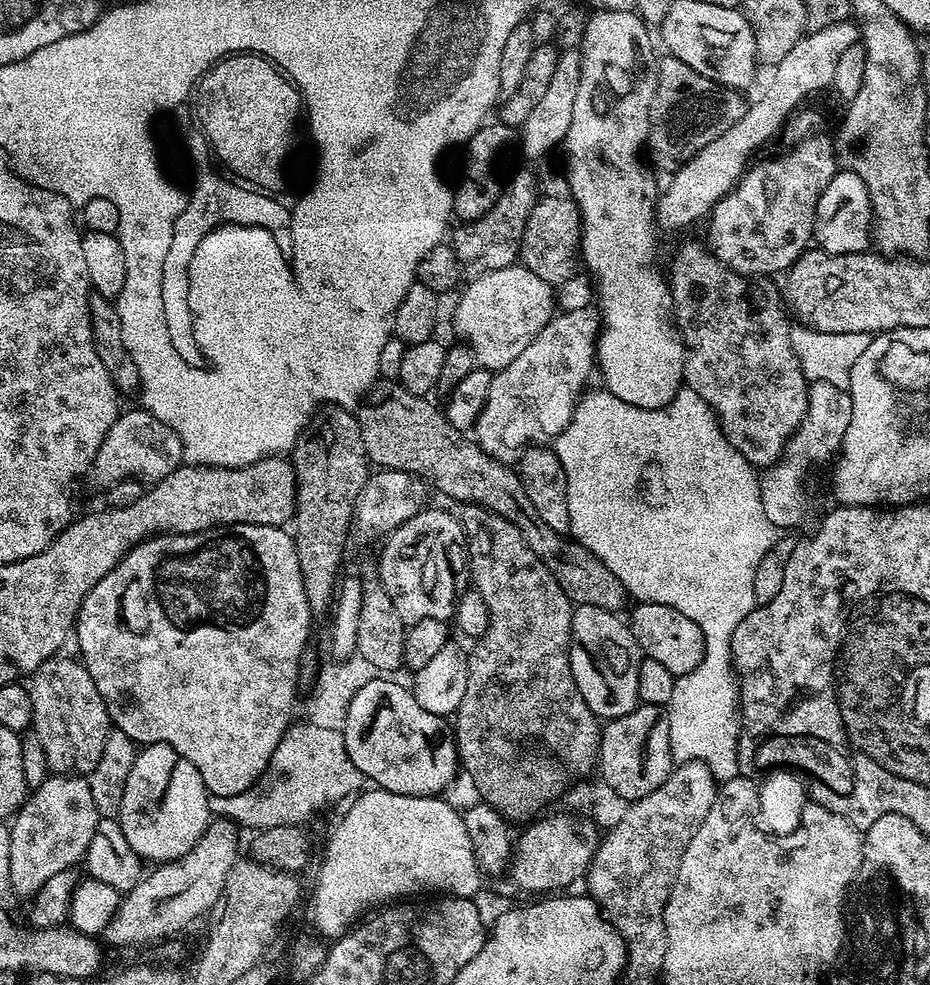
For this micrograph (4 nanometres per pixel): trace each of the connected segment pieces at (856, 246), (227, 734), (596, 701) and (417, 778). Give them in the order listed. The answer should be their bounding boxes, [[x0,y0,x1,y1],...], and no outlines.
[[814,170,873,254],[74,524,314,796],[568,604,642,722],[342,678,461,796]]

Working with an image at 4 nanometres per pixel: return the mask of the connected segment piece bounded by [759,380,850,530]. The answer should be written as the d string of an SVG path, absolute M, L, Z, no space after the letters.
M811 381L808 385L808 409L802 418L802 422L793 432L784 452L772 465L759 473L760 497L762 498L762 510L766 518L770 518L772 525L777 530L784 528L796 528L804 520L808 512L808 492L804 489L804 479L808 476L808 467L811 464L820 464L823 460L831 461L839 453L840 443L846 434L846 426L850 424L850 398L845 389L834 386L830 382Z

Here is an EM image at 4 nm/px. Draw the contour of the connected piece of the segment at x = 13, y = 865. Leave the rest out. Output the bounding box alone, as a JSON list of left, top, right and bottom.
[10,774,102,898]

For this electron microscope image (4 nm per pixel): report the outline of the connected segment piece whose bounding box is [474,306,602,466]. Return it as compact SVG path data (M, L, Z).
M592 306L569 312L561 311L553 315L552 321L538 333L534 342L530 342L530 346L526 346L526 350L522 350L522 354L518 354L518 358L510 362L510 366L493 375L490 394L474 425L476 443L494 459L512 466L519 461L520 454L525 448L539 445L541 442L555 441L556 436L562 434L562 430L566 430L576 404L585 391L584 383L587 382L588 375L594 372L596 341L601 327L599 311Z

